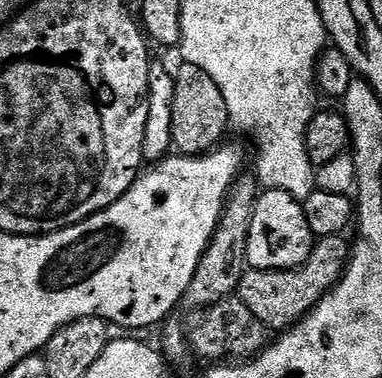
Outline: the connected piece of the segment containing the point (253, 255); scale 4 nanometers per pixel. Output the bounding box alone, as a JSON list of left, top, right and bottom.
[245,189,316,268]

